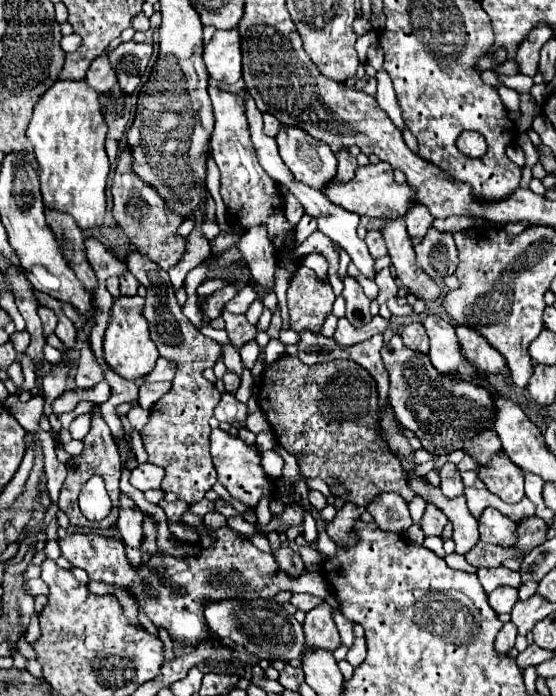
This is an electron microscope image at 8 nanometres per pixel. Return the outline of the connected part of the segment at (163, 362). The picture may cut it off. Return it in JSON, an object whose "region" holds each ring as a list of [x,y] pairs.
{"region":[[[159,358],[157,364],[155,364],[155,368],[153,368],[153,372],[147,374],[143,380],[145,382],[157,382],[157,380],[171,382],[173,376],[175,376],[175,362],[167,360],[167,358]]]}

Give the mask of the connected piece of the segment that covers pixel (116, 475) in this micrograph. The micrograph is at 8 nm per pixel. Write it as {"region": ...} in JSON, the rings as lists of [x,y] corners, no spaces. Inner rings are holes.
{"region":[[[99,408],[93,410],[91,430],[89,430],[89,434],[83,438],[83,444],[85,444],[83,452],[81,452],[79,456],[73,456],[73,458],[69,460],[69,464],[67,464],[71,470],[69,470],[67,480],[63,482],[63,488],[61,488],[59,508],[67,514],[67,518],[69,518],[69,522],[71,522],[73,526],[113,528],[115,522],[117,522],[117,518],[119,518],[119,494],[121,494],[121,490],[119,490],[119,478],[121,478],[121,468],[123,468],[123,464],[121,464],[119,450],[117,450],[117,446],[115,446],[115,442],[113,442],[111,430],[109,430],[109,426],[103,422],[103,418],[101,418],[101,414],[99,414]],[[95,474],[101,476],[101,478],[105,480],[105,488],[107,492],[109,492],[111,502],[113,502],[113,508],[111,508],[109,516],[107,516],[105,520],[101,520],[101,522],[88,521],[83,514],[79,512],[79,508],[77,508],[77,498],[79,498],[79,490],[81,490],[81,486],[85,484],[87,478],[91,478],[91,476],[95,476]]]}

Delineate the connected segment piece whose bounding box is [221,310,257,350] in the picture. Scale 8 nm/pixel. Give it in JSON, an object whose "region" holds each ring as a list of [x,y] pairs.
{"region":[[[223,310],[221,316],[223,316],[225,324],[227,324],[227,326],[225,326],[225,332],[229,334],[229,340],[231,340],[231,344],[233,344],[237,350],[239,350],[243,344],[255,340],[257,330],[255,330],[253,324],[247,322],[245,316],[235,316],[235,314],[229,314],[227,310]]]}

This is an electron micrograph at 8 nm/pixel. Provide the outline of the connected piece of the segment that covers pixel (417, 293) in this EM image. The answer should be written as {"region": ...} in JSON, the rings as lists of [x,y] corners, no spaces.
{"region":[[[381,218],[381,222],[385,224],[385,228],[381,228],[381,232],[387,242],[389,256],[391,256],[391,262],[395,266],[395,272],[397,272],[397,278],[401,280],[401,284],[409,290],[409,294],[413,294],[419,300],[425,300],[425,302],[441,300],[443,298],[441,286],[435,280],[431,280],[415,264],[415,252],[411,246],[411,238],[405,230],[403,218],[399,218],[399,220]]]}

